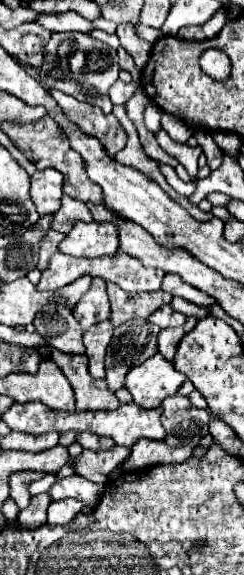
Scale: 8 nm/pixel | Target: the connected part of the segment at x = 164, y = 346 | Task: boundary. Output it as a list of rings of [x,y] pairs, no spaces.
[[[187,318],[187,324],[183,328],[175,328],[175,330],[161,330],[159,332],[159,352],[165,356],[165,360],[173,360],[175,348],[179,344],[179,340],[197,324],[195,318]]]

